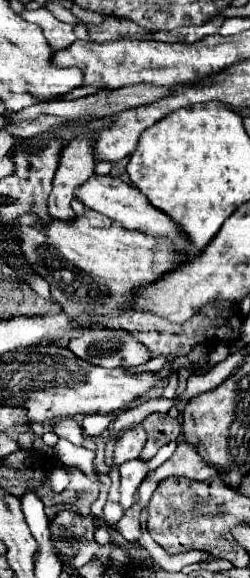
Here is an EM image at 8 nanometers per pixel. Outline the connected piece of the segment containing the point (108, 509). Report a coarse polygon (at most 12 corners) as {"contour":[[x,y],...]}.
{"contour":[[107,500],[103,515],[111,529],[116,523],[123,516],[120,503]]}

